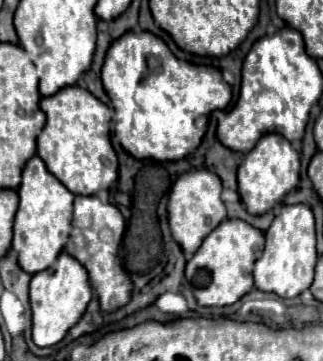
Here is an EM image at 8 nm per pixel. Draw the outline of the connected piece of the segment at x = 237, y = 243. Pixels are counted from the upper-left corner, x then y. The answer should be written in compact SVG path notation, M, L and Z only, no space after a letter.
M225 219L211 231L197 253L187 261L185 277L193 287L193 295L199 305L205 307L223 307L239 301L253 287L253 265L261 255L265 245L263 231L241 219Z

